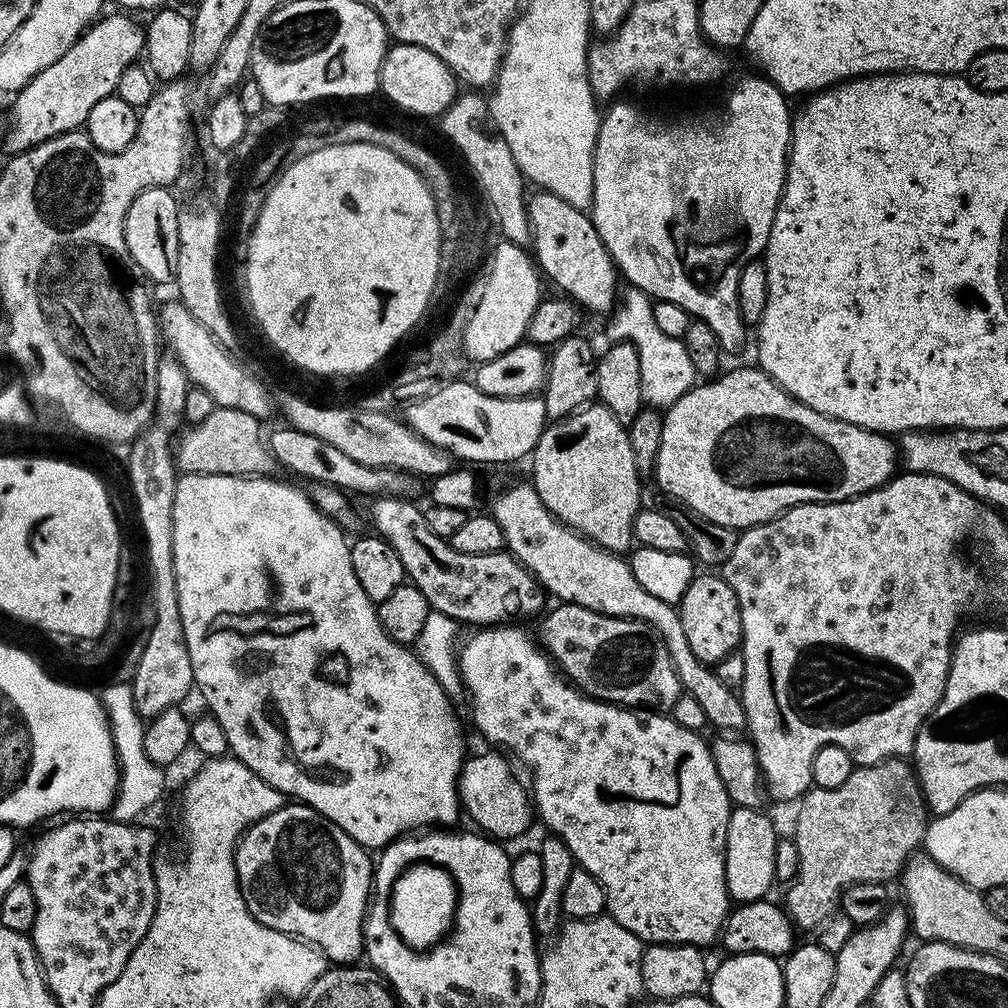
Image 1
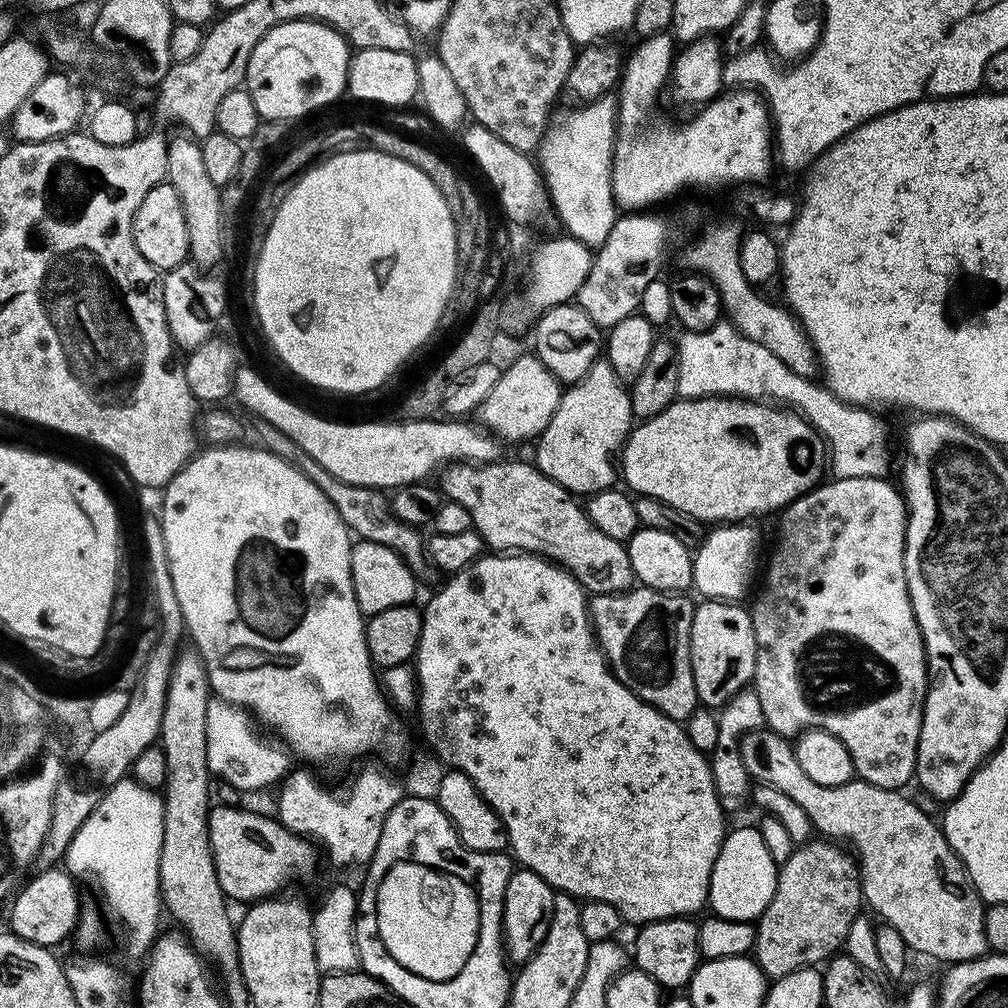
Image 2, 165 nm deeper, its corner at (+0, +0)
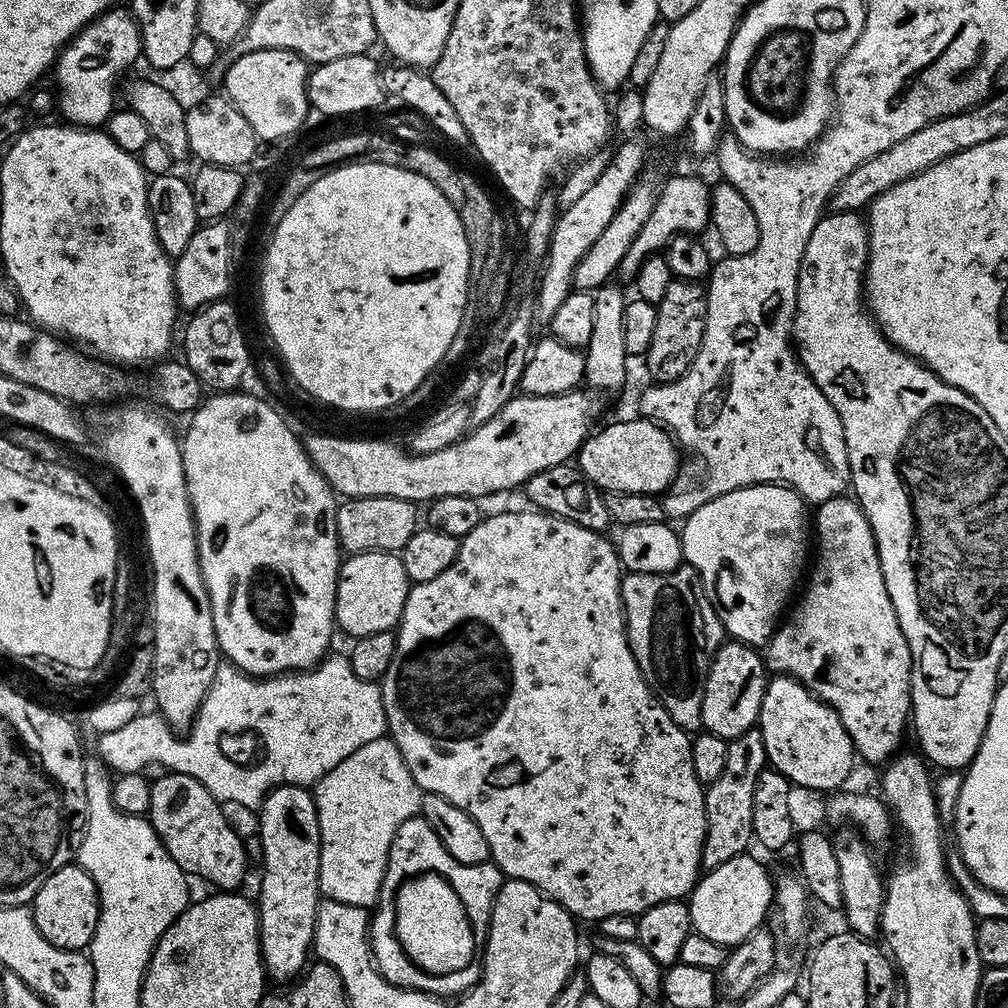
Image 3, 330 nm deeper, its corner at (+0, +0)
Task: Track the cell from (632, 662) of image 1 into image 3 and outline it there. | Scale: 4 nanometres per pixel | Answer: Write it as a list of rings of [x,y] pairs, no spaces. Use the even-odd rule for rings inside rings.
[[[684,562],[672,572],[662,574],[628,572],[620,577],[620,597],[624,607],[624,632],[638,670],[676,725],[683,732],[699,733],[702,694],[710,663],[704,611],[709,611],[710,604],[696,569]]]

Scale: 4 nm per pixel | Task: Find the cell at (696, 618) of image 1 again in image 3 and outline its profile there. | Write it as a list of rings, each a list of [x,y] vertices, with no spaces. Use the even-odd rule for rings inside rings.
[[[729,639],[720,649],[710,656],[704,693],[702,694],[703,731],[721,736],[723,740],[733,740],[746,730],[757,727],[764,691],[770,679],[766,671],[766,660],[751,644]]]

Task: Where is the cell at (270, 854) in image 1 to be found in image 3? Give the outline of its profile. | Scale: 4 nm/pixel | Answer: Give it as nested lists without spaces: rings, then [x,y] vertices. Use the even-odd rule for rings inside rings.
[[[165,771],[160,775],[164,776],[151,781],[146,819],[166,846],[170,858],[174,858],[174,862],[178,862],[189,877],[201,876],[217,884],[215,887],[220,890],[239,889],[239,884],[244,880],[244,871],[248,868],[248,856],[244,853],[239,834],[224,817],[225,809],[221,801],[214,799],[210,790],[206,790],[198,778],[190,778],[190,774]]]

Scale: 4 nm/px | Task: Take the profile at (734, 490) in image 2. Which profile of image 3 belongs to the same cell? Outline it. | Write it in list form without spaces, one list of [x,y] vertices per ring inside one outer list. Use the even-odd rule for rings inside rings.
[[[639,419],[616,420],[601,432],[593,431],[580,446],[580,472],[605,493],[632,492],[635,495],[656,496],[667,493],[677,483],[676,467],[680,464],[681,453],[675,439],[657,421]]]

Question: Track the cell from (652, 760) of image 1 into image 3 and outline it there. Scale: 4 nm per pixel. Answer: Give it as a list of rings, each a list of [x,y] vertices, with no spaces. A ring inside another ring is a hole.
[[[539,510],[527,511],[500,512],[497,516],[485,515],[478,522],[478,526],[474,526],[474,530],[470,530],[470,534],[462,537],[460,553],[450,566],[446,566],[446,570],[442,570],[442,574],[438,574],[438,578],[430,578],[430,582],[412,584],[409,587],[406,610],[395,629],[394,658],[390,658],[390,666],[386,670],[383,680],[379,681],[382,706],[386,710],[386,722],[388,723],[387,735],[398,746],[410,774],[414,774],[414,782],[418,782],[421,793],[433,792],[454,802],[454,806],[466,809],[470,818],[474,818],[474,822],[478,822],[478,830],[482,830],[488,843],[491,863],[495,864],[505,877],[530,882],[551,900],[557,900],[567,912],[572,913],[573,917],[579,918],[581,921],[584,919],[599,922],[607,916],[635,917],[641,912],[650,910],[650,906],[658,906],[658,902],[684,900],[695,888],[696,881],[700,879],[702,875],[700,859],[706,838],[706,810],[704,809],[706,788],[694,774],[692,741],[689,733],[683,732],[674,722],[674,718],[670,718],[670,714],[661,706],[660,699],[652,693],[652,687],[646,683],[643,674],[638,670],[638,662],[634,662],[634,654],[628,645],[628,635],[624,632],[624,607],[620,597],[622,565],[620,557],[616,554],[613,541],[607,540],[607,535],[594,530],[586,530],[586,526],[578,526],[574,522],[562,519],[561,516],[549,516],[547,512]]]

